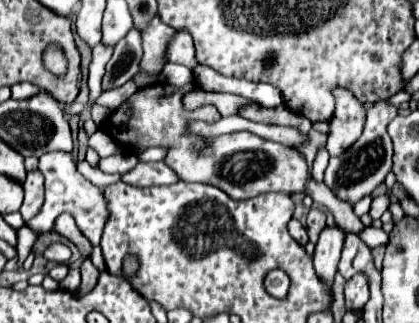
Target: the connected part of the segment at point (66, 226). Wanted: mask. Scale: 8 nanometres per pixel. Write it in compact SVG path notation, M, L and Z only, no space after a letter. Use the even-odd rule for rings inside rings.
M61 214L57 220L55 220L55 230L65 236L67 240L71 240L71 244L77 246L77 250L81 252L83 258L91 258L91 252L93 252L93 246L91 242L81 234L81 230L77 228L75 220L71 214Z

